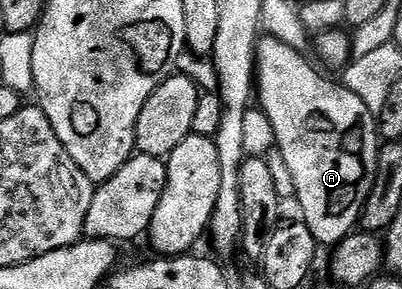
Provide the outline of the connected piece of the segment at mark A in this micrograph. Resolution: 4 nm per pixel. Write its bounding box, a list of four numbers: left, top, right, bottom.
[256,35,382,247]

